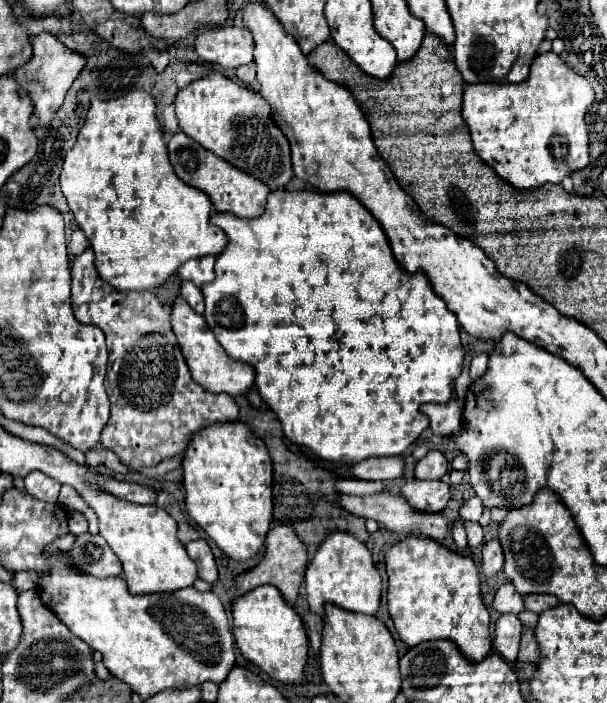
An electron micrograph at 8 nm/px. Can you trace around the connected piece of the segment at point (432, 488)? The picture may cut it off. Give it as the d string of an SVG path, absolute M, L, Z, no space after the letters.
M411 481L401 487L403 497L419 511L443 511L451 499L451 489L443 481Z

